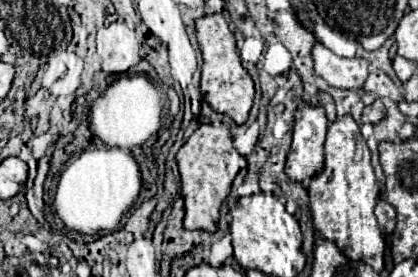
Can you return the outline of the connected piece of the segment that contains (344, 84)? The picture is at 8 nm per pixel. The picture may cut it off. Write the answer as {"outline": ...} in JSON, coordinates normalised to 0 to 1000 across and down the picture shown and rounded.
{"outline":[[[773,159],[749,166],[754,260],[782,289],[787,310],[859,325],[883,274],[883,224],[868,209],[816,209]]]}

